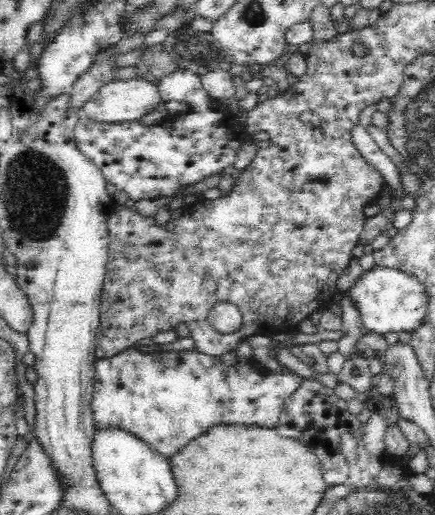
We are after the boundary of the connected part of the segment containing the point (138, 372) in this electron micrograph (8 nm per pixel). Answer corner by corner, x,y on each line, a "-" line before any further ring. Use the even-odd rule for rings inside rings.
137,344
114,357
96,361
91,412
97,431
121,429
141,439
156,453
170,459
190,441
204,435
216,425
242,424
275,428
284,401
302,385
302,381
304,377
289,368
286,368
284,373
273,373
255,360
244,367
238,363
227,367
220,356
206,355
195,349
156,353

